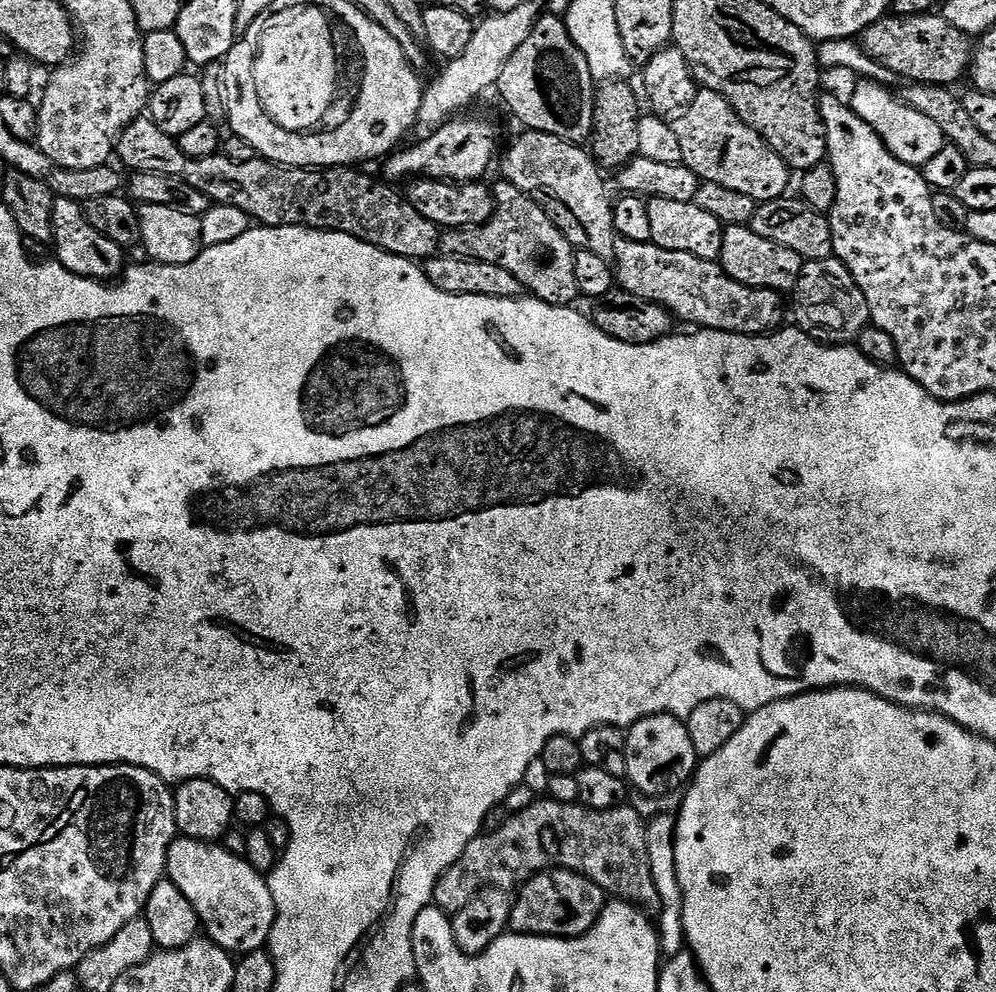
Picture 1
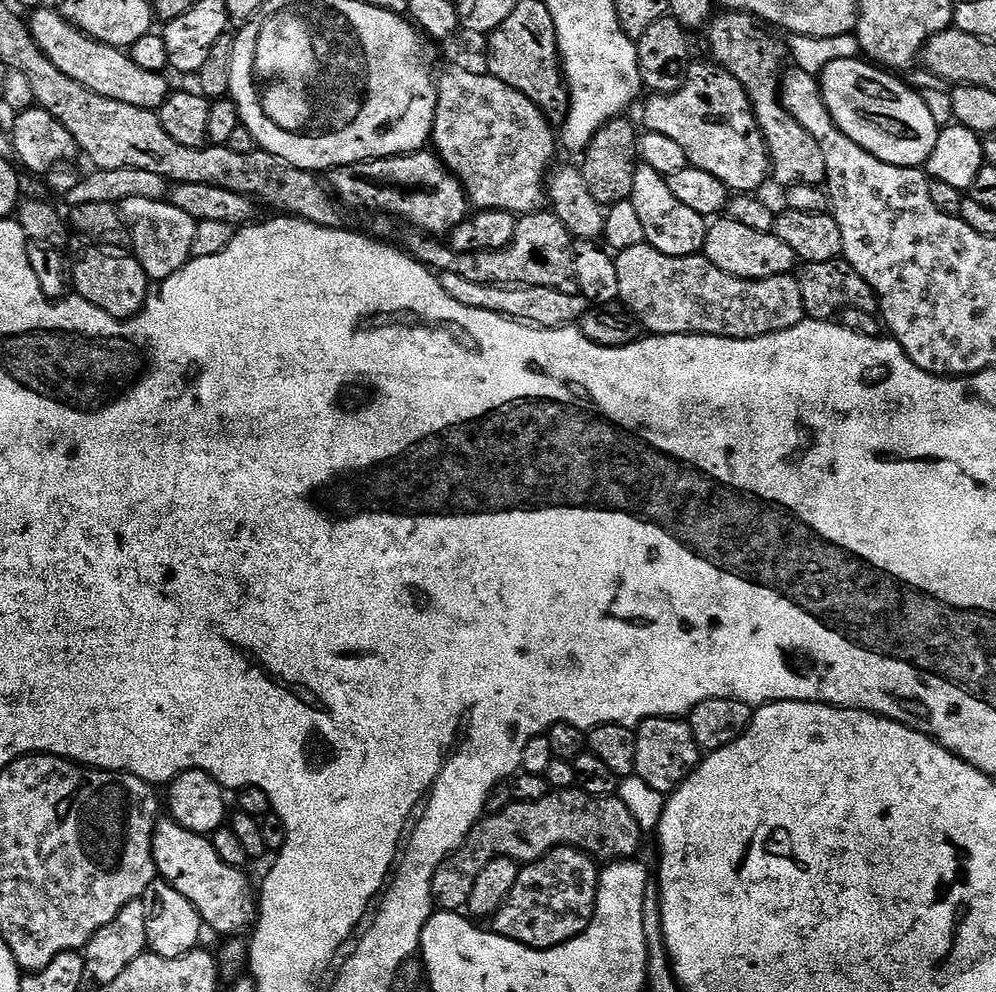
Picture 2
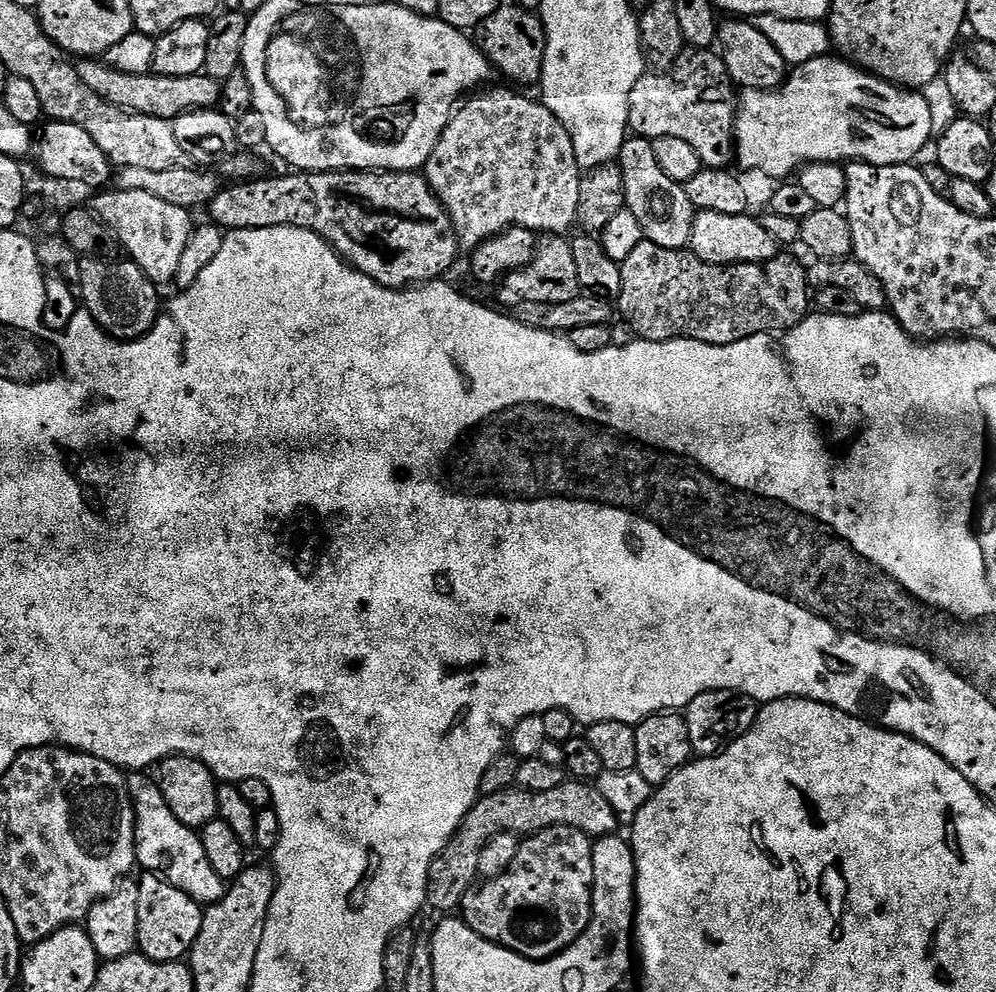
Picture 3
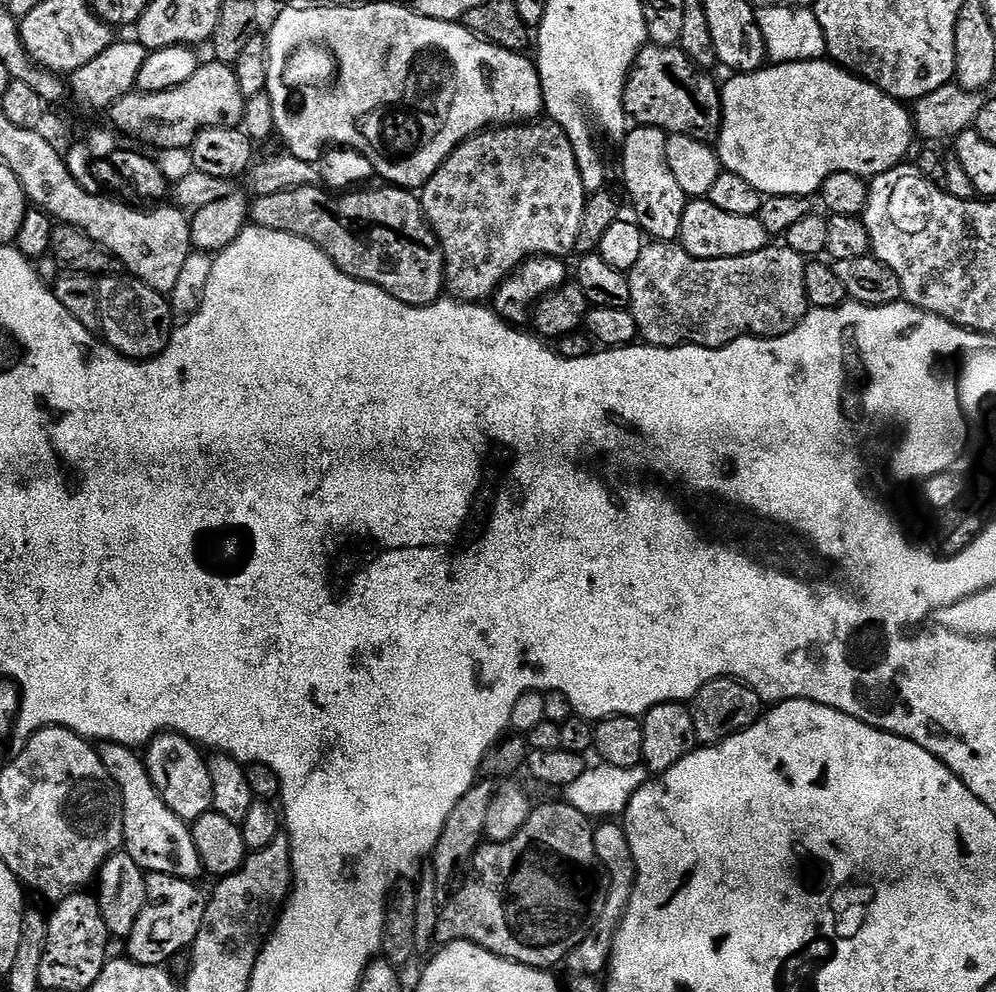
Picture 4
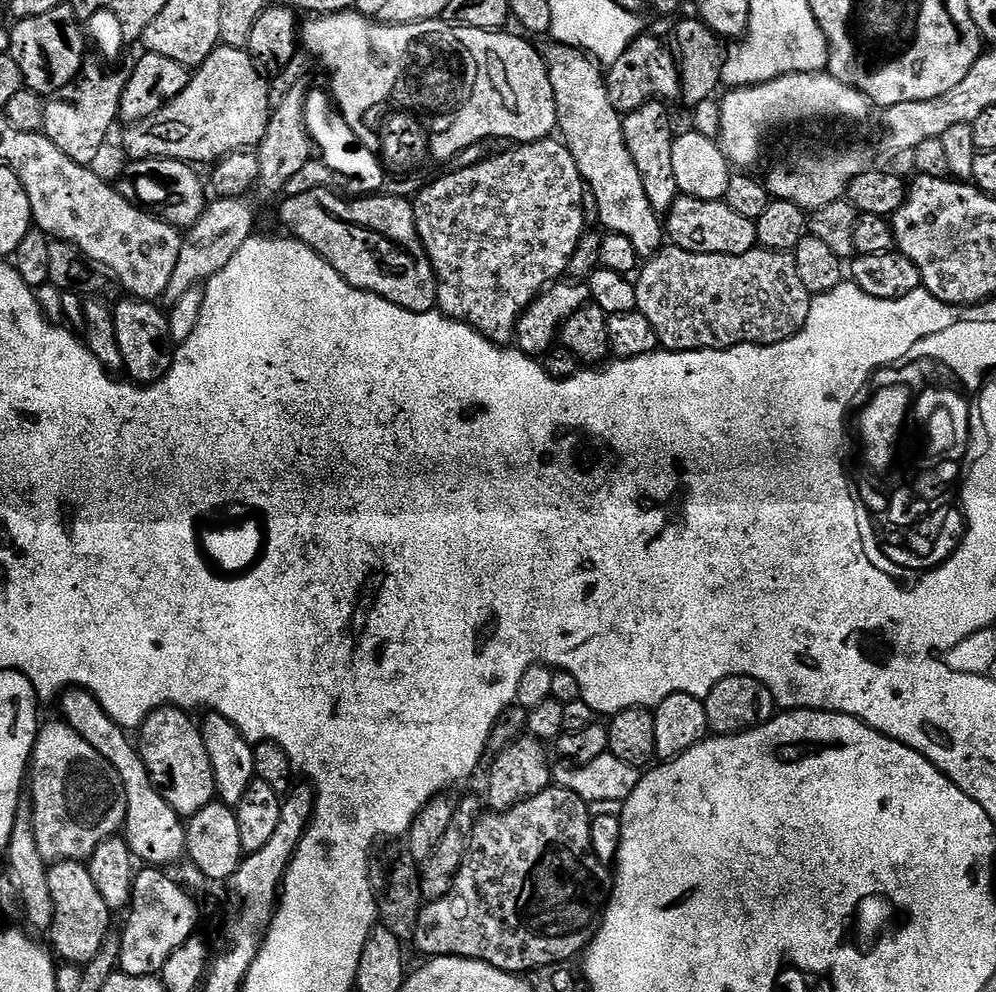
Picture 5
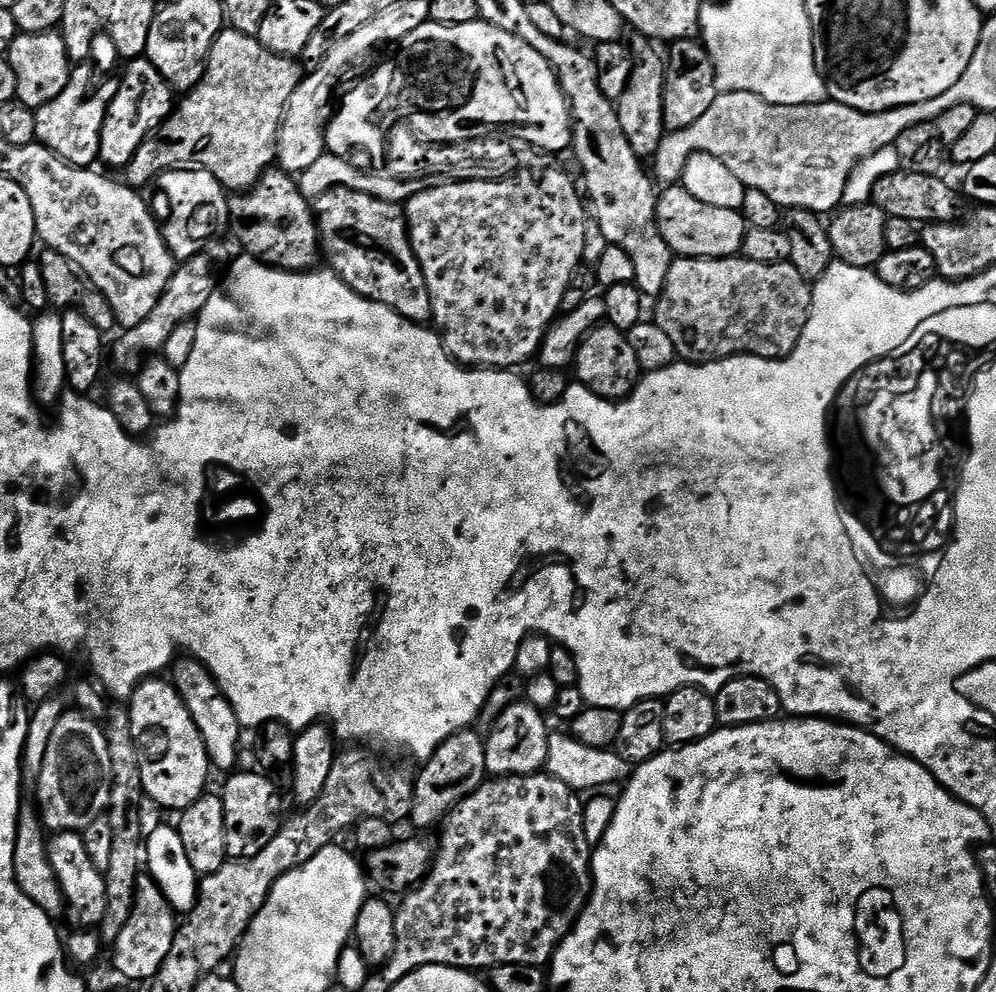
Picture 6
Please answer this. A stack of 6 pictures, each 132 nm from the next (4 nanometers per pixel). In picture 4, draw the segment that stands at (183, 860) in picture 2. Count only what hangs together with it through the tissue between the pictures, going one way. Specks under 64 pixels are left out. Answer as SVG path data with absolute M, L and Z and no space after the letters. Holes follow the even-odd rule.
M124 744L99 745L98 751L102 758L102 766L106 766L106 774L114 778L122 798L122 826L124 827L123 851L138 862L145 873L157 872L170 874L174 878L182 878L193 882L202 876L198 850L195 848L191 827L158 794L154 782L150 782L150 774L146 770L141 753L135 748Z

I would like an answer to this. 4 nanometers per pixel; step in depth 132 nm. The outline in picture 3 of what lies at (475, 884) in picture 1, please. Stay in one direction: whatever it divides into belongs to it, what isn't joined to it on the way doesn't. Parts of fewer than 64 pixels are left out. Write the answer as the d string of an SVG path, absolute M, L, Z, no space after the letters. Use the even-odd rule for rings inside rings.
M565 779L562 786L555 790L542 790L541 792L531 792L525 788L509 786L501 792L492 792L481 795L475 806L466 814L466 818L461 822L460 828L448 840L447 846L434 858L434 862L428 871L428 898L427 907L433 908L440 914L452 914L459 909L462 898L478 880L478 857L482 855L482 850L490 838L494 838L499 832L515 832L521 837L527 838L533 832L541 832L550 826L570 826L574 830L582 830L586 835L599 838L602 836L611 836L617 831L618 821L610 802L602 798L602 794L596 789L595 783L582 780Z

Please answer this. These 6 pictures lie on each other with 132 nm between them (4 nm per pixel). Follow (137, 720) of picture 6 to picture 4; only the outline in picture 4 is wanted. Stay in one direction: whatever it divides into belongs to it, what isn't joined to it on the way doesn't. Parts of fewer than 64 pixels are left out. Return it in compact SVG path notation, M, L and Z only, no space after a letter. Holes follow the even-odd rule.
M162 732L146 746L142 759L150 774L150 782L158 790L162 802L186 822L193 822L212 811L210 770L205 753L179 732Z

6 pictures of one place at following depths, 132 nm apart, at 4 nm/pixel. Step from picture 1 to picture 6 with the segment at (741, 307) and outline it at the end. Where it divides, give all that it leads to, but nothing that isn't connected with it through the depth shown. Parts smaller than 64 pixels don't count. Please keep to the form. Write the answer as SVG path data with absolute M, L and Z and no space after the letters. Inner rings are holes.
M743 255L722 258L682 256L673 259L666 286L655 297L654 323L674 342L674 350L681 361L690 364L709 364L731 356L757 356L763 360L783 360L798 346L802 330L812 309L812 284L787 264L750 262Z

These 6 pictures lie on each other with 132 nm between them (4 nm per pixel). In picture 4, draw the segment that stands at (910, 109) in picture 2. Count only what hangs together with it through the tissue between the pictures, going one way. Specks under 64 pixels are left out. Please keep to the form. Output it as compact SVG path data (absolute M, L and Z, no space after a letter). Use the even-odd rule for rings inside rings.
M831 59L822 60L799 60L789 64L773 63L771 66L759 68L756 72L742 72L729 75L729 80L722 84L722 115L720 117L720 135L718 137L718 155L723 171L738 174L738 178L746 178L754 190L758 190L764 196L807 196L815 197L820 187L834 174L854 174L871 178L881 176L891 168L905 163L908 151L912 148L912 136L914 137L914 116L908 112L901 101L893 96L888 96L882 90L878 90L872 84L852 75L847 68L841 68Z

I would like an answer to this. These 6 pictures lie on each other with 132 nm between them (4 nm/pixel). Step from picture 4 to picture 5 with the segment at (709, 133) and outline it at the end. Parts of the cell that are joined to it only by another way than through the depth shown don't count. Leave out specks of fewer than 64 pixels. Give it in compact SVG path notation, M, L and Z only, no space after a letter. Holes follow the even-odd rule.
M641 34L618 58L618 62L607 65L606 90L610 94L610 103L614 110L627 114L653 102L679 101L680 66L673 49L649 34Z

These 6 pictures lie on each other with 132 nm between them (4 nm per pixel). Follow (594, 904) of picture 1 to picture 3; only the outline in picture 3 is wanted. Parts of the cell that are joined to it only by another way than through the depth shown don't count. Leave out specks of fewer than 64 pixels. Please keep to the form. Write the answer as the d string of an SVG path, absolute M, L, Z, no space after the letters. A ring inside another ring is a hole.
M550 826L541 832L533 832L531 836L521 839L518 855L514 862L505 872L498 872L495 876L485 879L479 886L473 886L462 898L458 912L465 924L474 930L482 938L486 938L489 944L501 944L504 949L516 952L526 960L549 960L551 956L557 956L564 952L576 939L586 930L586 926L592 921L592 887L594 886L594 858L592 857L592 846L594 840L582 830L574 830L570 826Z

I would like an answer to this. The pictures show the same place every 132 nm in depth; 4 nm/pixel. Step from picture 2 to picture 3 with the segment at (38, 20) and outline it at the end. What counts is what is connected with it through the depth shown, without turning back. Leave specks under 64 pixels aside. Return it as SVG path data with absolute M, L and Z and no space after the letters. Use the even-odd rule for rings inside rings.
M96 58L81 59L76 64L76 73L78 78L82 78L82 82L86 82L86 86L90 86L90 90L94 90L94 94L98 94L106 102L119 108L127 108L130 112L157 116L169 122L184 112L195 112L197 108L216 108L220 102L221 81L206 74L186 78L170 78L155 74L122 74Z

